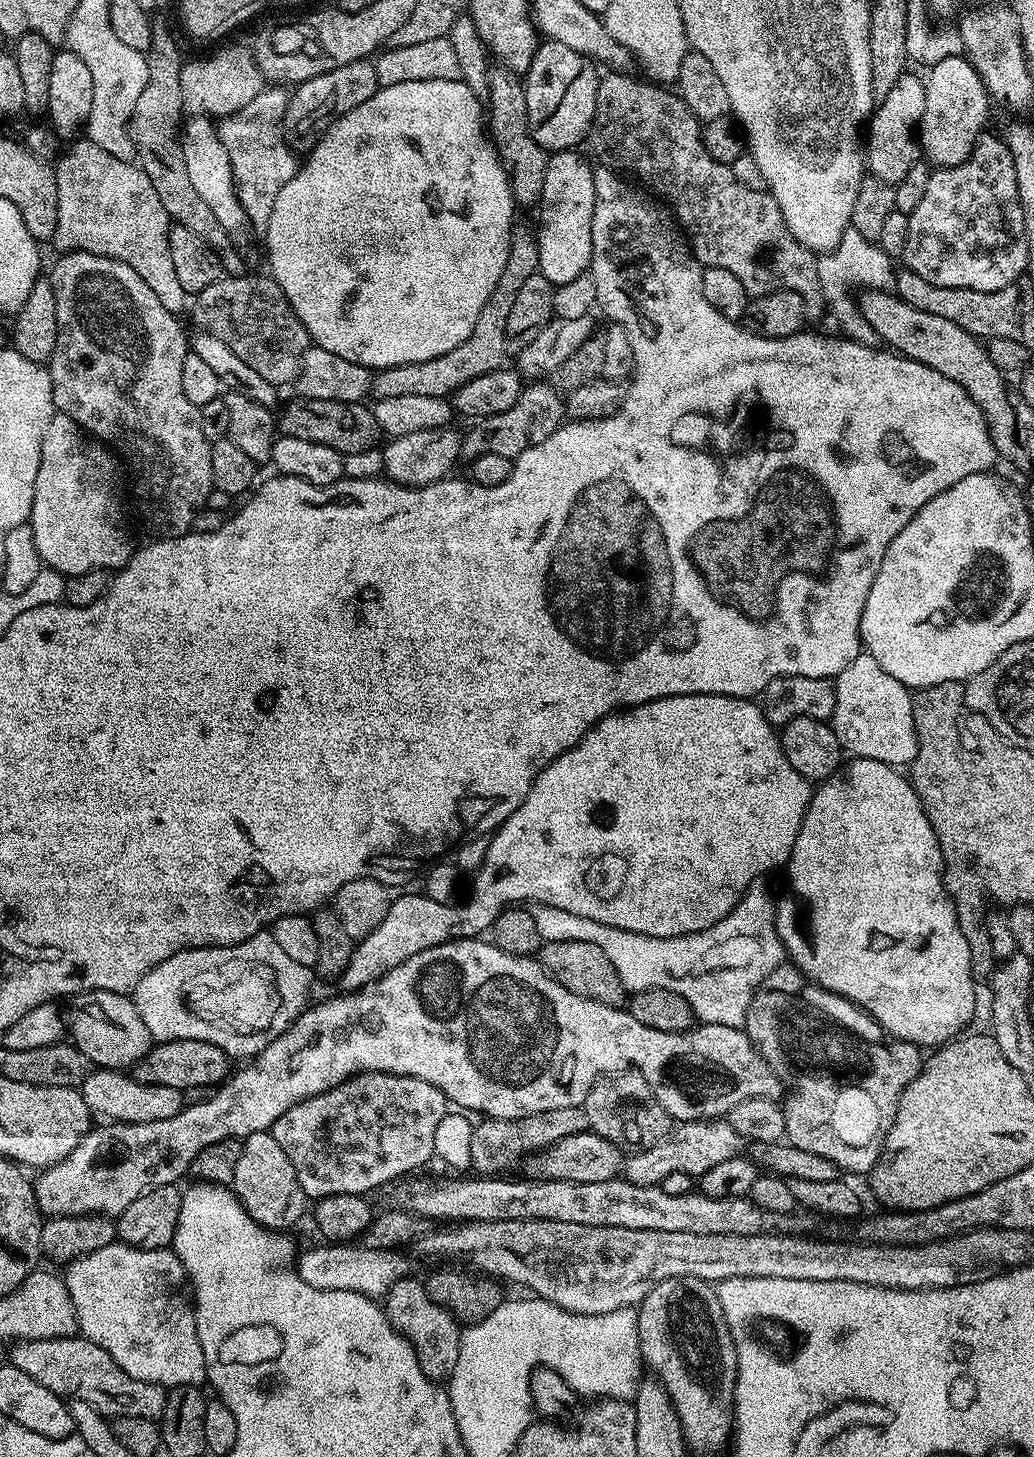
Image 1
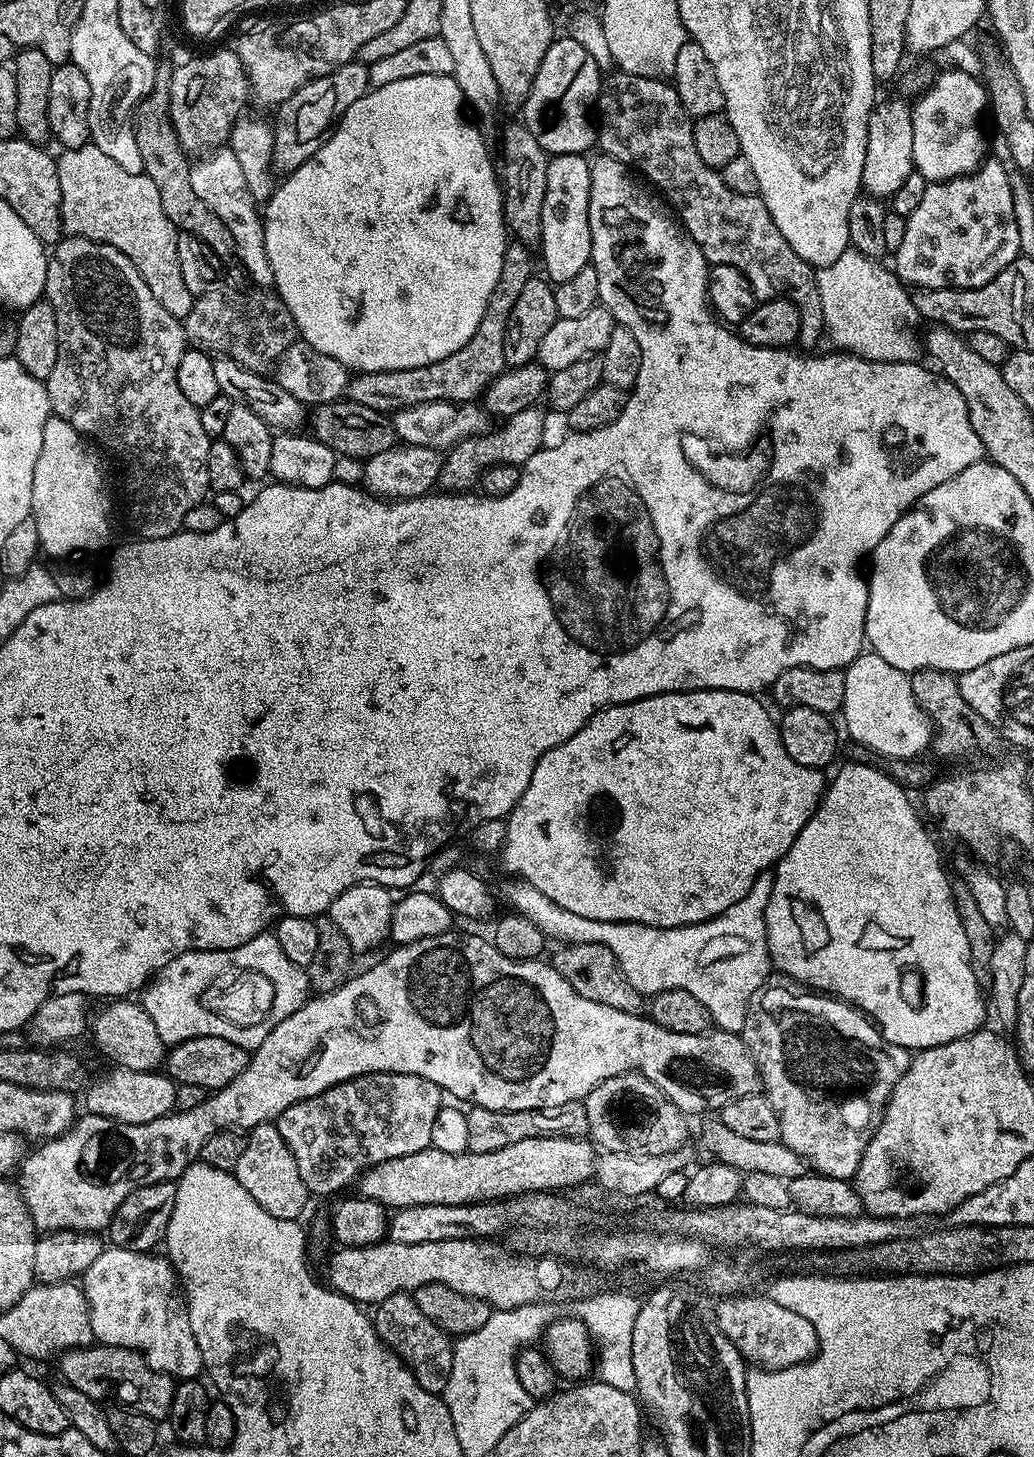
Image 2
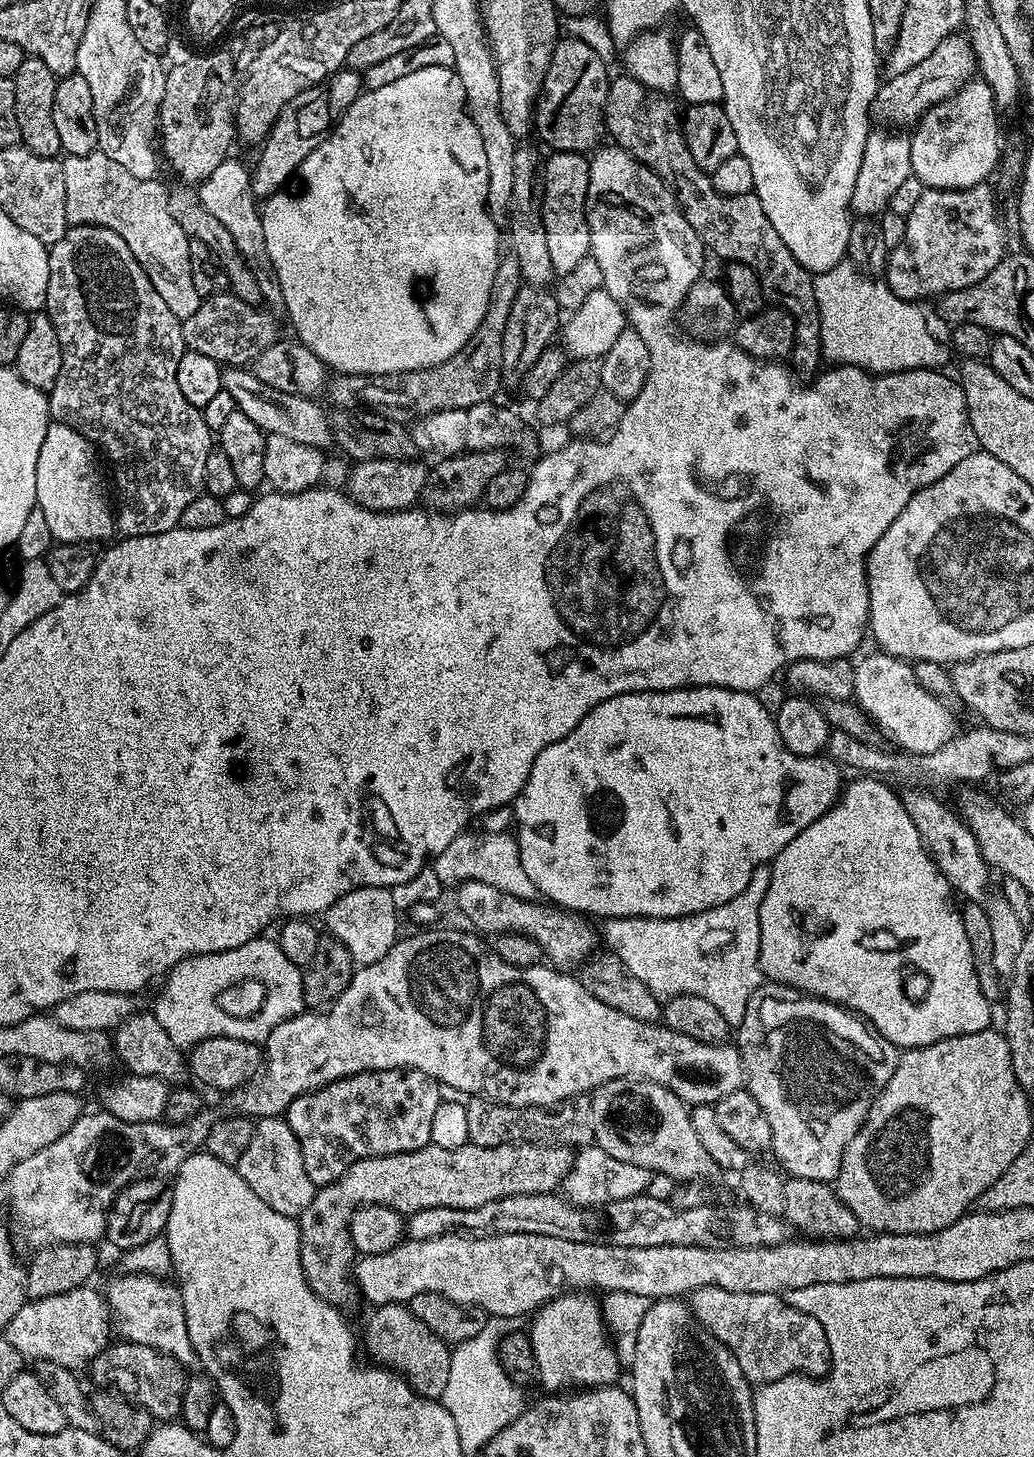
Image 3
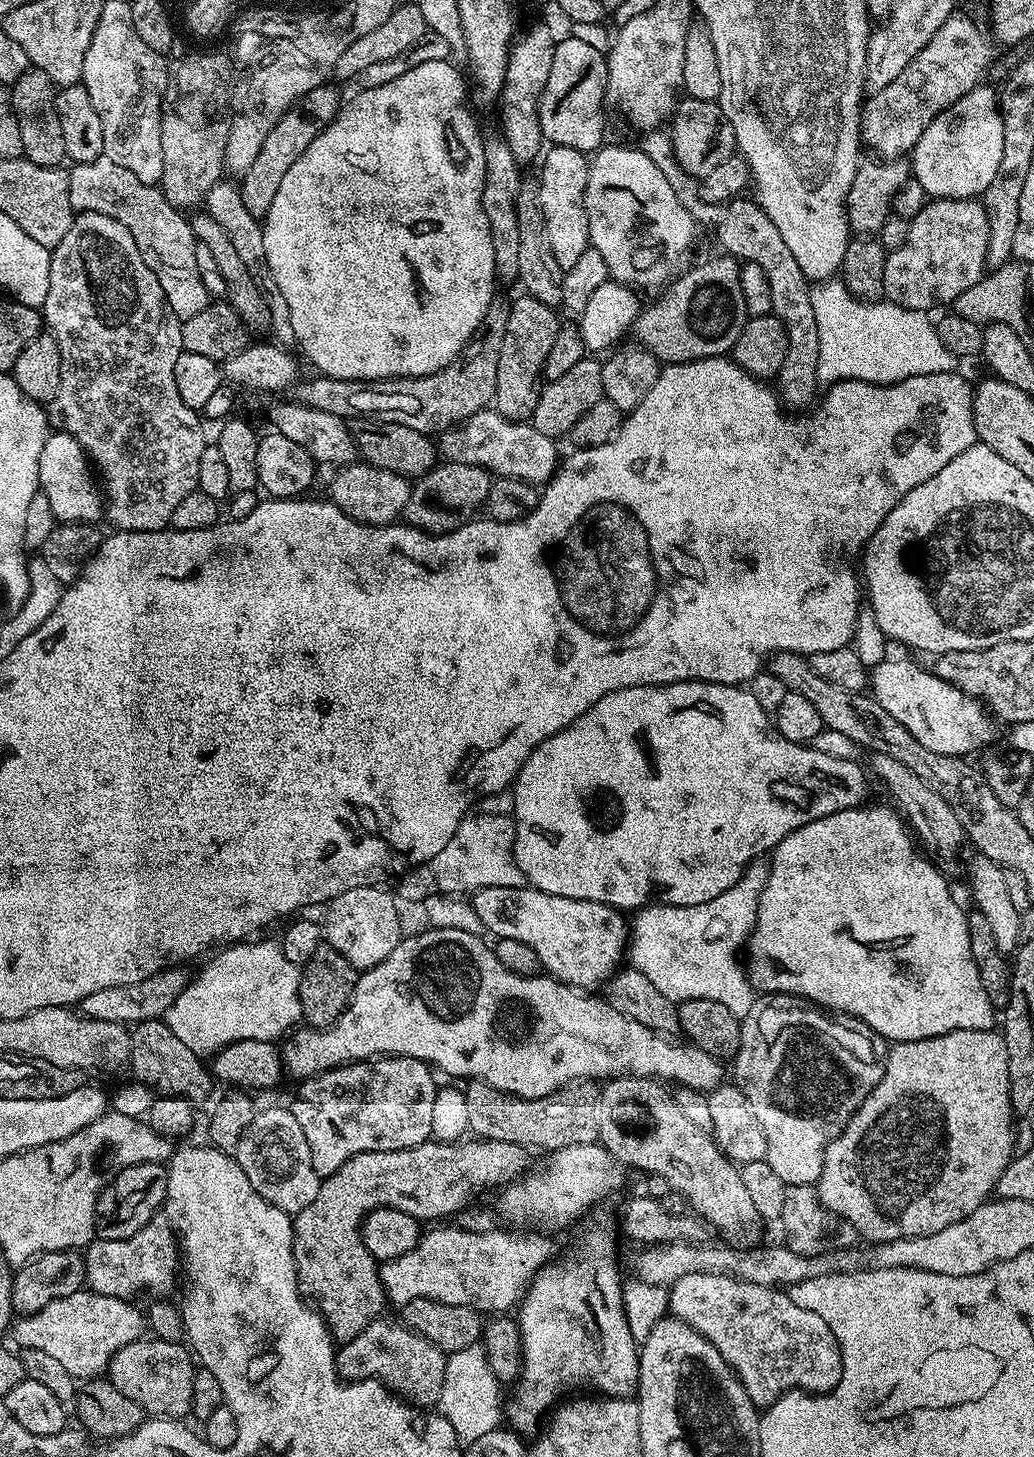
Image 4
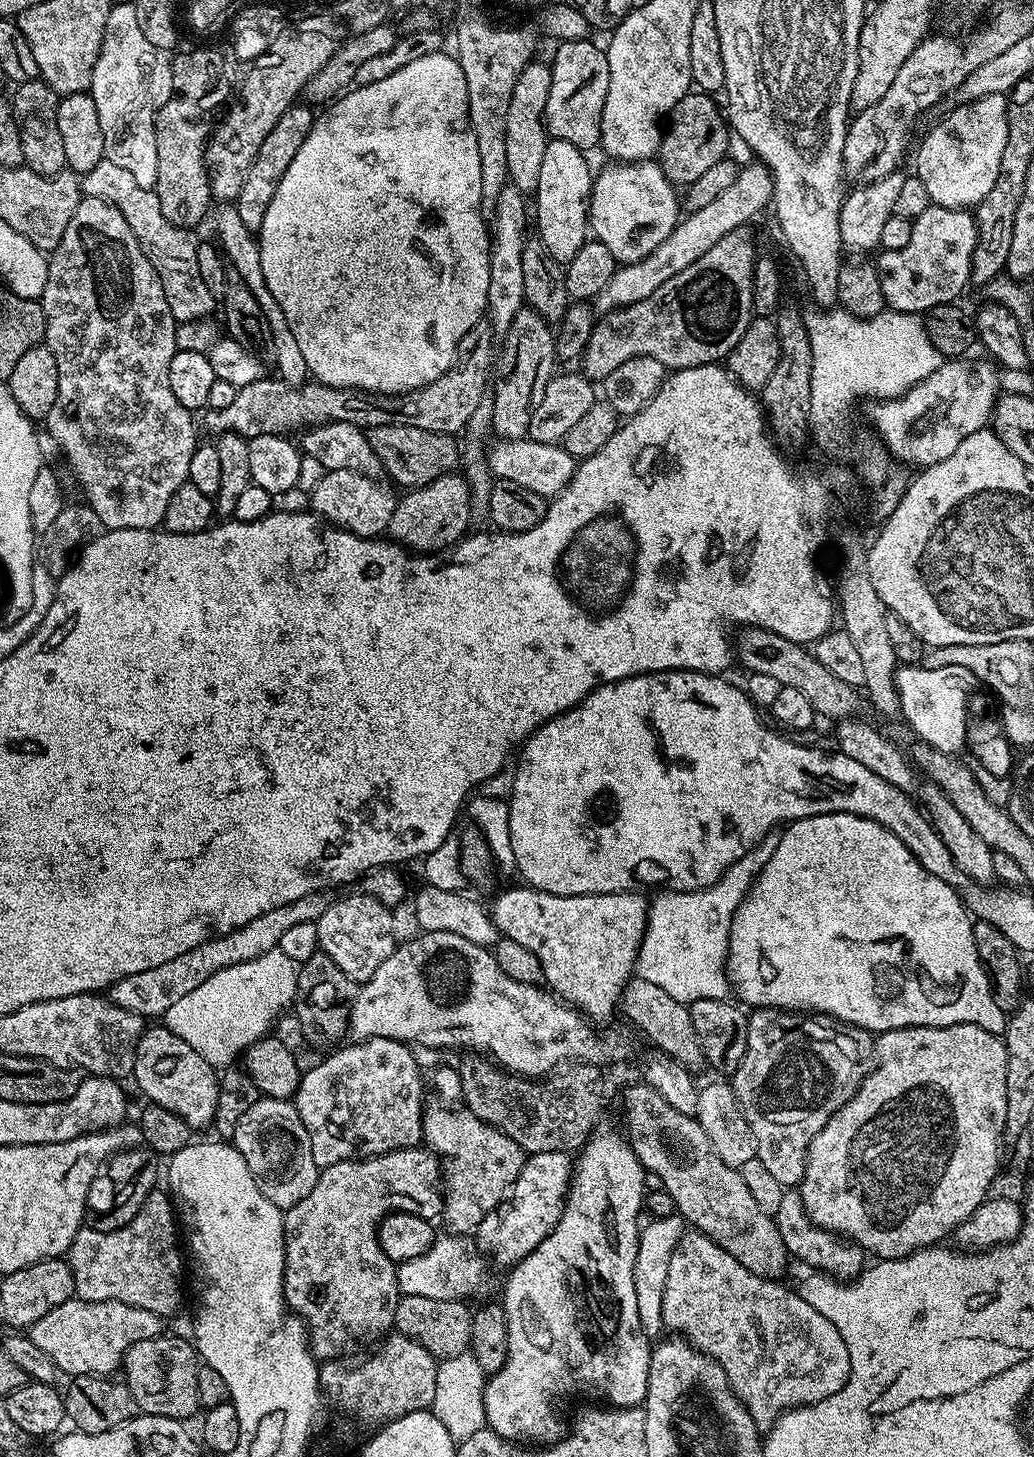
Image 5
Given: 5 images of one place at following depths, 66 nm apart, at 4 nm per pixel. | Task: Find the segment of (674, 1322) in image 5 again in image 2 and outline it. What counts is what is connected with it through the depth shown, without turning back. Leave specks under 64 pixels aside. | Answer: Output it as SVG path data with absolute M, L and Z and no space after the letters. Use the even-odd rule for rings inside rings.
M752 1294L721 1299L714 1311L720 1332L726 1334L730 1342L734 1342L734 1346L749 1365L760 1370L789 1368L795 1364L805 1364L815 1356L820 1343L814 1326L810 1326L806 1318L794 1314L792 1310L786 1310L784 1306L778 1306L766 1294L748 1295Z

